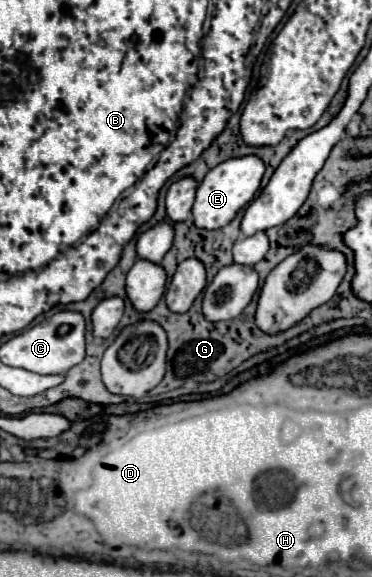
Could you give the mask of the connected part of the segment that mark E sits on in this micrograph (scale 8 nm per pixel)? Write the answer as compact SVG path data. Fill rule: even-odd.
M253 154L225 160L223 164L215 166L211 172L207 172L207 176L203 178L203 182L197 188L197 198L193 204L195 226L203 228L203 230L217 230L217 228L229 224L235 218L237 210L241 206L245 206L259 190L263 172L265 172L263 160Z

